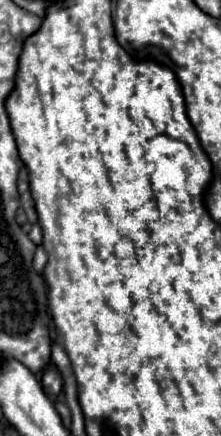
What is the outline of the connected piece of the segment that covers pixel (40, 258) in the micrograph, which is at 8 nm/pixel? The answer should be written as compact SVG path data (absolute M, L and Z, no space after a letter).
M38 245L36 247L36 251L34 254L33 261L32 261L33 269L37 273L42 273L42 271L47 263L47 260L48 260L48 256L47 256L47 253L46 253L44 247L42 245Z

